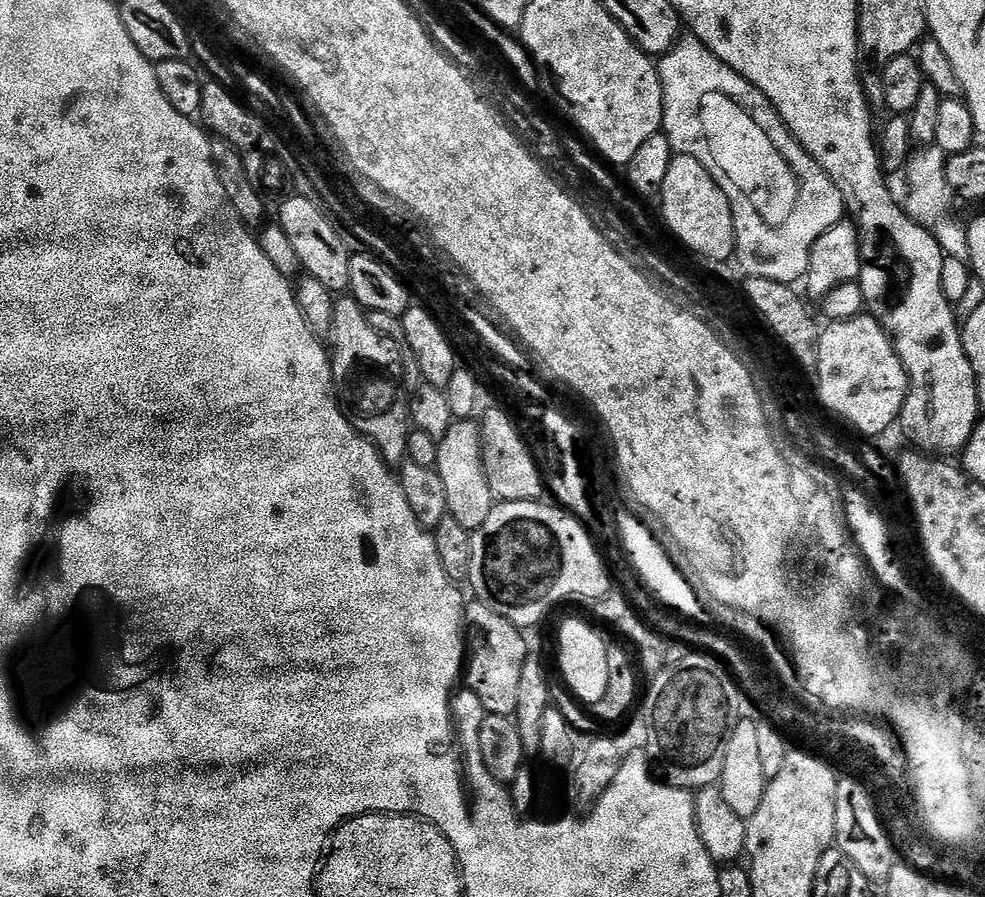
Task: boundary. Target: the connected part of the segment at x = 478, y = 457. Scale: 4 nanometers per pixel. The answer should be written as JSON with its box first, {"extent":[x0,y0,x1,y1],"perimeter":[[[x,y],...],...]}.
{"extent":[435,419,494,530],"perimeter":[[[475,419],[456,420],[438,443],[440,449],[435,469],[442,474],[442,482],[446,482],[448,515],[462,522],[462,526],[469,530],[483,529],[486,518],[490,518],[492,513],[494,497],[484,469],[484,438],[481,425]]]}

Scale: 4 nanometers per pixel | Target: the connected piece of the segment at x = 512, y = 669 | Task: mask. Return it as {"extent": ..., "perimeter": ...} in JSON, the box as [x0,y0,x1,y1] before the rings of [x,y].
{"extent":[466,604,530,717],"perimeter":[[[476,604],[473,608],[471,605],[466,612],[466,688],[475,694],[478,702],[482,702],[487,715],[515,717],[522,668],[526,666],[530,645],[524,641],[525,633],[514,622],[507,620],[503,611],[488,604]]]}

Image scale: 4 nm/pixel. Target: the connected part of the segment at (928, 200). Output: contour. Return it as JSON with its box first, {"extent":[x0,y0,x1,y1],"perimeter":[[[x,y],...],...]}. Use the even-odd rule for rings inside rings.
{"extent":[906,146,968,258],"perimeter":[[[924,146],[919,150],[913,151],[908,157],[906,177],[908,176],[908,204],[906,211],[908,217],[921,224],[927,232],[940,244],[945,257],[964,258],[968,255],[968,229],[965,221],[960,221],[952,213],[952,200],[954,193],[950,182],[946,182],[946,162],[948,157],[944,151],[935,146]]]}

